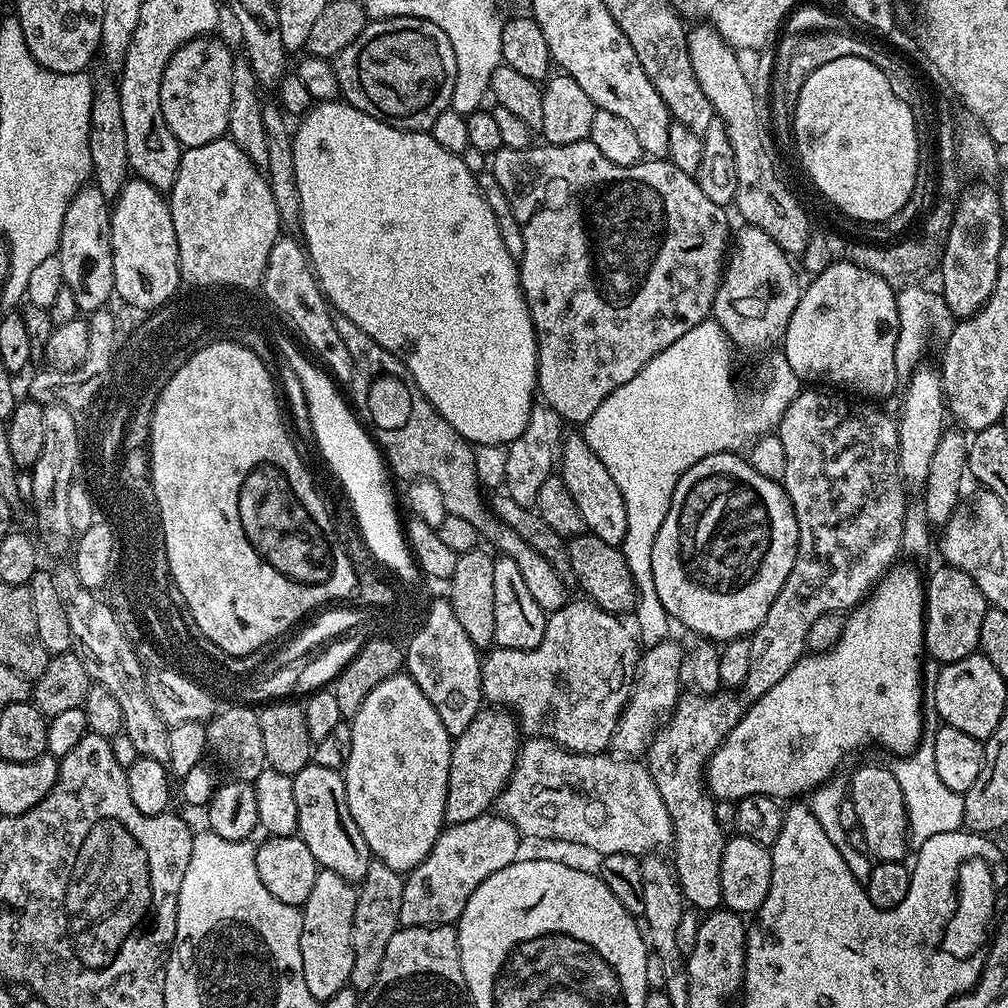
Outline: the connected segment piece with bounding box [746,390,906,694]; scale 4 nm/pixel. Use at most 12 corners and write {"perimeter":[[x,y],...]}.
{"perimeter":[[802,390],[782,414],[798,554],[750,639],[763,694],[901,555],[900,426]]}

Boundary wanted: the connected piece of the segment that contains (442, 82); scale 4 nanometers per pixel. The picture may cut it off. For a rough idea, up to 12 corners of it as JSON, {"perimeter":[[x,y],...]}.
{"perimeter":[[372,20],[334,58],[340,96],[405,132],[452,102],[450,38]]}

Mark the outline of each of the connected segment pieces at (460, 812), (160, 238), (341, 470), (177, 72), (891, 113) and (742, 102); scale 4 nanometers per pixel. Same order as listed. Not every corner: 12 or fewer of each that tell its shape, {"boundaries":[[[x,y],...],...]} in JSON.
{"boundaries":[[[485,707],[455,737],[444,819],[497,803],[520,753],[511,711]],[[130,178],[110,208],[115,295],[154,306],[180,285],[161,189]],[[292,344],[319,459],[397,581],[421,570],[389,469],[341,385]],[[200,36],[162,74],[162,118],[184,148],[221,139],[233,53]],[[837,58],[796,102],[799,163],[878,224],[914,190],[914,114],[876,62]],[[707,22],[690,66],[723,120],[745,225],[809,251],[804,208],[780,181],[773,137],[731,48]]]}

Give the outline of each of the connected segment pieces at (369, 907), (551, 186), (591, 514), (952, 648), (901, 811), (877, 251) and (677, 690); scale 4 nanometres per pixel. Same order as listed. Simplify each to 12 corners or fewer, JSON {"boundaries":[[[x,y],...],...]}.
{"boundaries":[[[373,860],[357,889],[349,985],[363,994],[399,931],[403,875]],[[499,148],[543,403],[583,426],[712,316],[667,158]],[[583,435],[563,437],[558,475],[585,529],[620,546],[618,482]],[[926,576],[924,652],[937,665],[980,647],[988,599],[974,578]],[[864,764],[846,788],[867,855],[903,861],[910,835],[891,767]],[[937,199],[913,240],[860,242],[847,259],[897,290],[939,265],[956,205]],[[667,638],[636,664],[611,747],[647,753],[682,695],[684,650]]]}

